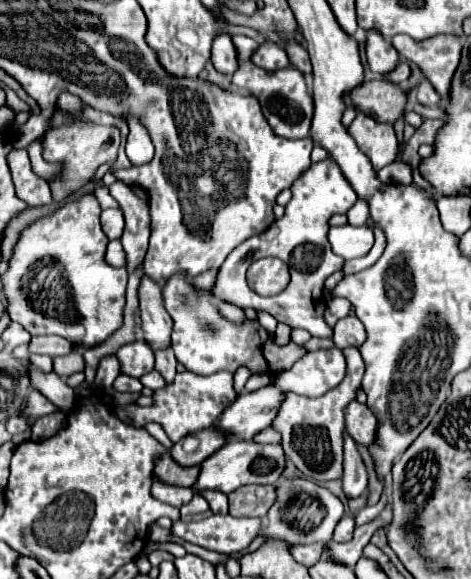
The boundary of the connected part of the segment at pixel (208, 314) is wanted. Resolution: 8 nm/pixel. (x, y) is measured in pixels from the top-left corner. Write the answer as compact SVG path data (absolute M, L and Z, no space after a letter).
M172 274L162 288L164 308L174 320L172 328L172 348L176 360L184 364L186 370L194 374L214 374L226 370L234 374L240 366L246 366L252 374L278 376L288 370L296 360L300 360L308 350L292 340L286 346L276 344L276 334L262 328L258 320L246 318L244 322L232 322L220 314L220 310L210 302L208 290L196 288L188 274Z

